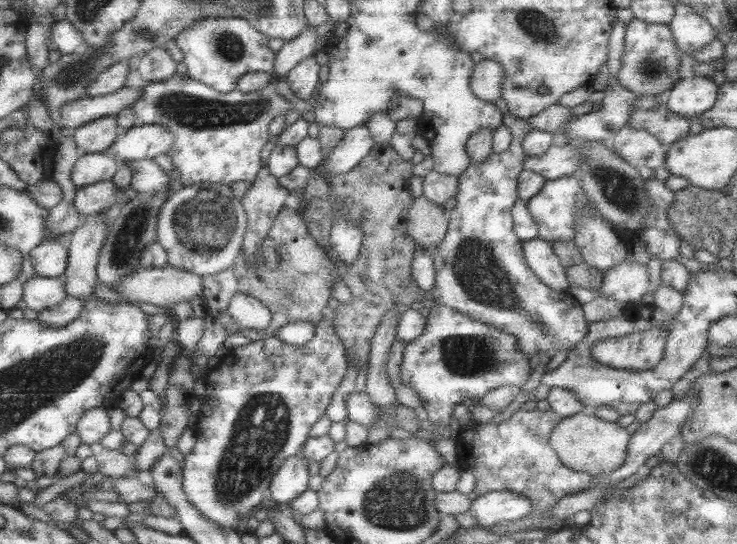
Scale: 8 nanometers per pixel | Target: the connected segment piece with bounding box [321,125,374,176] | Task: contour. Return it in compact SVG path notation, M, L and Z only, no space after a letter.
M364 125L345 130L341 140L323 159L324 172L321 176L344 174L352 170L373 146L373 140Z

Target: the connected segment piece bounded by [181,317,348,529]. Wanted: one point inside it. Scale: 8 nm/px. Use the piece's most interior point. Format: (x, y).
(258, 405)

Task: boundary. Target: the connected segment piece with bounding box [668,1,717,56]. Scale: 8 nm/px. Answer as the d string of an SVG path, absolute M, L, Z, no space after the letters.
M676 1L671 20L668 22L669 31L673 35L675 45L682 55L691 56L693 51L717 38L715 28L691 7Z

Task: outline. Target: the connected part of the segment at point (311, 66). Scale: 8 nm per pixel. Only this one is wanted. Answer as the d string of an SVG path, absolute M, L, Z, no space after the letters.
M314 56L303 58L282 79L298 99L309 101L320 86L319 67Z

